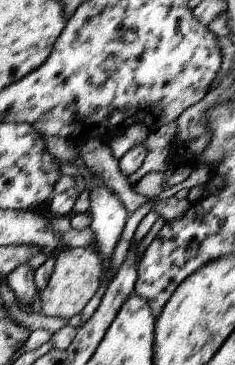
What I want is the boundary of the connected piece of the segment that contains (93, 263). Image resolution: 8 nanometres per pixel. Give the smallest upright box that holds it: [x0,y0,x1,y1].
[39,246,105,321]

